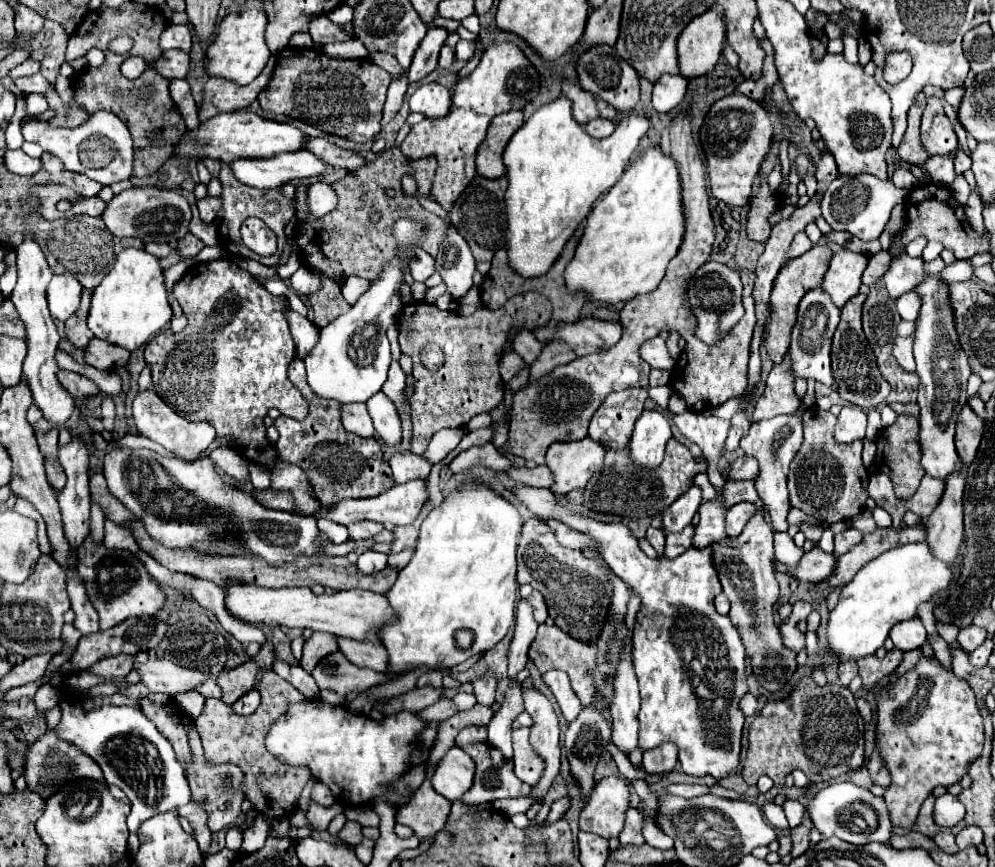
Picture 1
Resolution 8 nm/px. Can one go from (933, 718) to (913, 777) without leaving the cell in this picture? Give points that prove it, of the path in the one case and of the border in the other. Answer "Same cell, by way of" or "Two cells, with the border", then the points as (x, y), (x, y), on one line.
Same cell, by way of (925, 733)

